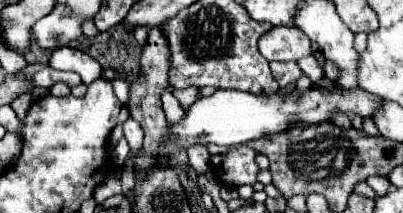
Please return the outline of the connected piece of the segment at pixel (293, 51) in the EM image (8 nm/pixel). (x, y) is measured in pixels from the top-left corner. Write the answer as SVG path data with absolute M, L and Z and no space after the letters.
M283 25L271 27L267 33L263 33L263 37L259 39L259 51L267 61L297 61L303 55L313 54L311 41L301 29L283 27Z

